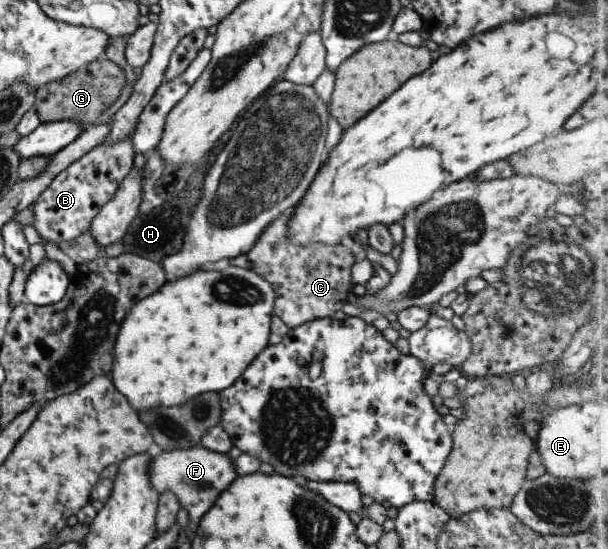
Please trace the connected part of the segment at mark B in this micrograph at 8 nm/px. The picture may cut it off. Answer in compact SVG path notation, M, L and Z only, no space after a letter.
M132 134L112 144L92 147L92 150L71 162L48 183L45 190L30 205L33 210L33 221L30 225L42 238L57 245L60 241L72 240L72 237L89 228L100 207L112 198L116 187L132 168L134 155L131 140Z

